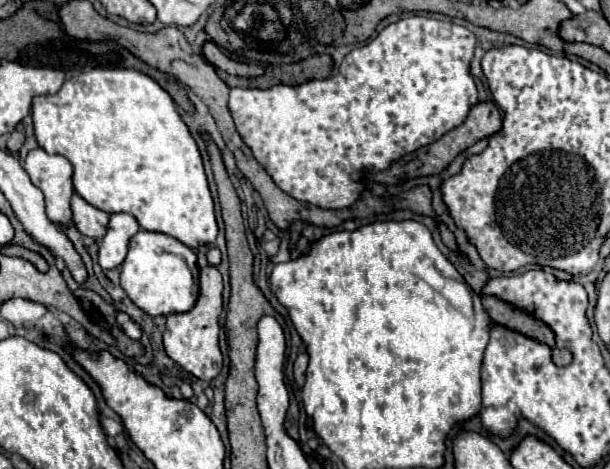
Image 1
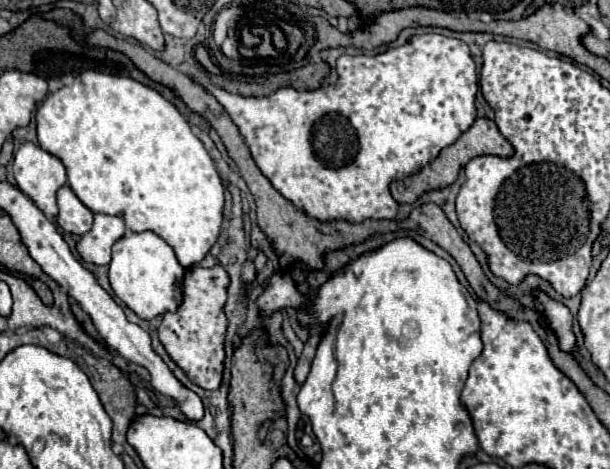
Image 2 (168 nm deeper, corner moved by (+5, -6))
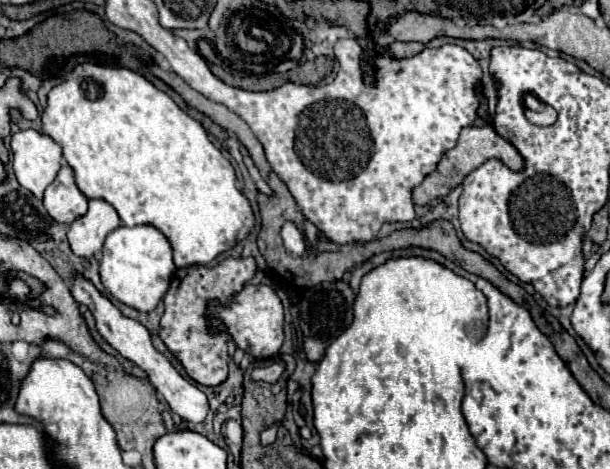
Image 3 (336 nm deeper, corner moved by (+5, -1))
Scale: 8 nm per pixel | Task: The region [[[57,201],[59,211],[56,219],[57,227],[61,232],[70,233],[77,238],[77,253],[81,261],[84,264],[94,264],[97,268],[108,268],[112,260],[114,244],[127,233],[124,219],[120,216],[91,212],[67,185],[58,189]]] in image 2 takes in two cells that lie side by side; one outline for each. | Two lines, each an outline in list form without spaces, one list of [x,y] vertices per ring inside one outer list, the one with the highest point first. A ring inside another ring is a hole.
[[[67,185],[57,192],[58,217],[57,227],[63,233],[70,233],[75,238],[82,237],[92,229],[95,213],[91,212]]]
[[[95,213],[92,229],[77,239],[81,261],[108,268],[114,244],[126,233],[126,224],[120,216]]]

